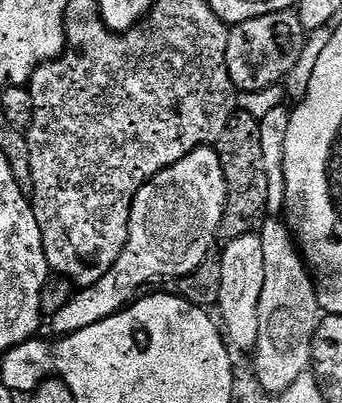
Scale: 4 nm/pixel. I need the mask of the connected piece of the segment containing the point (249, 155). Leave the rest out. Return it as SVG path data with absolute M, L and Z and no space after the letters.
M236 111L213 147L227 179L227 201L218 235L220 241L226 242L241 238L245 233L252 231L268 215L267 203L273 196L273 190L265 174L265 162L261 159L259 118L247 112Z

